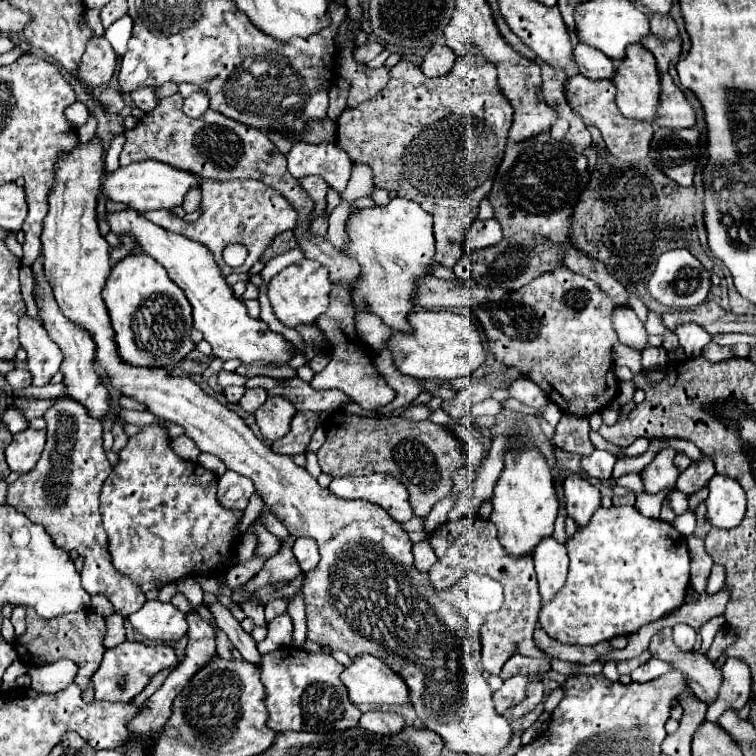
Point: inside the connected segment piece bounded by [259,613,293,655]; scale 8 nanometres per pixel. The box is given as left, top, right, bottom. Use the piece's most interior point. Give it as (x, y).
(280, 629)

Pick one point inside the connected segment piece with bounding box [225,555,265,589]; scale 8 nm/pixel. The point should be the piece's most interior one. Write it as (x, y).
(239, 574)

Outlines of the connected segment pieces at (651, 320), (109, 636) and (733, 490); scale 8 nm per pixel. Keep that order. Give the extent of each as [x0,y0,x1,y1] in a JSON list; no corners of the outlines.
[[645,311,667,335],[103,613,125,647],[707,473,745,529]]

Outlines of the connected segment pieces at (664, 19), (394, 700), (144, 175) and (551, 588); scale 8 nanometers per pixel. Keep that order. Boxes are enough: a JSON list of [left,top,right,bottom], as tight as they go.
[[649,13,677,37],[339,655,409,709],[101,159,199,213],[533,537,569,603]]

